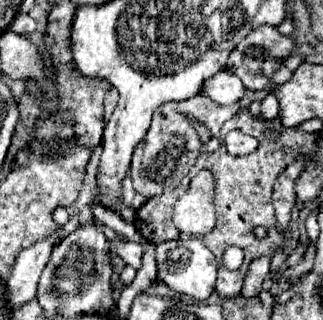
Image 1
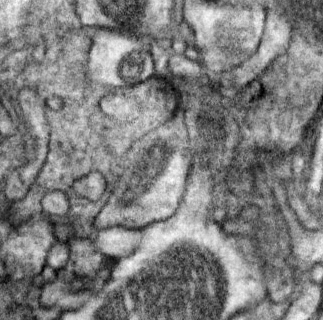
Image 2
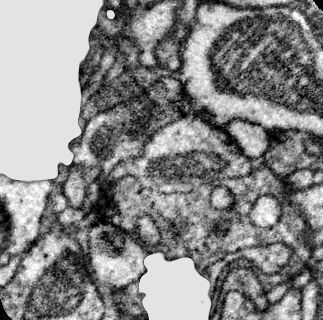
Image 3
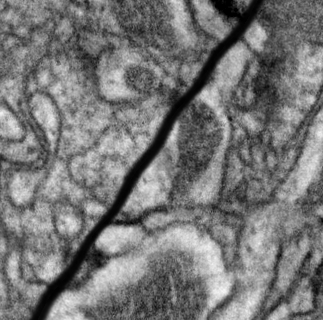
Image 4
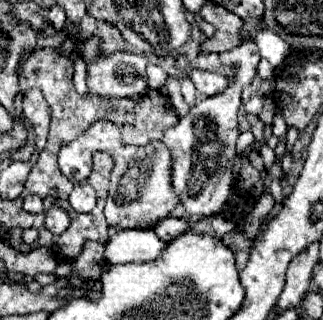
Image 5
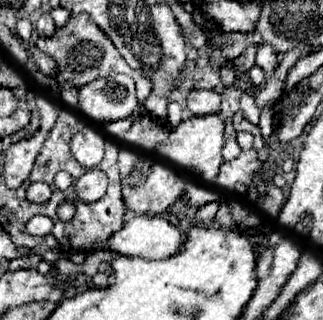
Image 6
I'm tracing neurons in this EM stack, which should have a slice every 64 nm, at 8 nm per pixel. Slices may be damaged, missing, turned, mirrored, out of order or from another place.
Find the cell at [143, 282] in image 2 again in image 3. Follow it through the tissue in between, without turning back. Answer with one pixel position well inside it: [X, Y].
[268, 66]

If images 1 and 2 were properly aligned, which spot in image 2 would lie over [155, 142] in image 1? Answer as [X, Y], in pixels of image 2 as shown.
[171, 177]

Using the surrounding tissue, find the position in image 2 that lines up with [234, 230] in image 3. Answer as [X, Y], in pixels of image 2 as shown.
[62, 172]

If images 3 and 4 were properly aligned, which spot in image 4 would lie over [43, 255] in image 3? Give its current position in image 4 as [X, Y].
[174, 15]

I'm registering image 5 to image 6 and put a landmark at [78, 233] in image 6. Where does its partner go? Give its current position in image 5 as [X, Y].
[69, 245]

